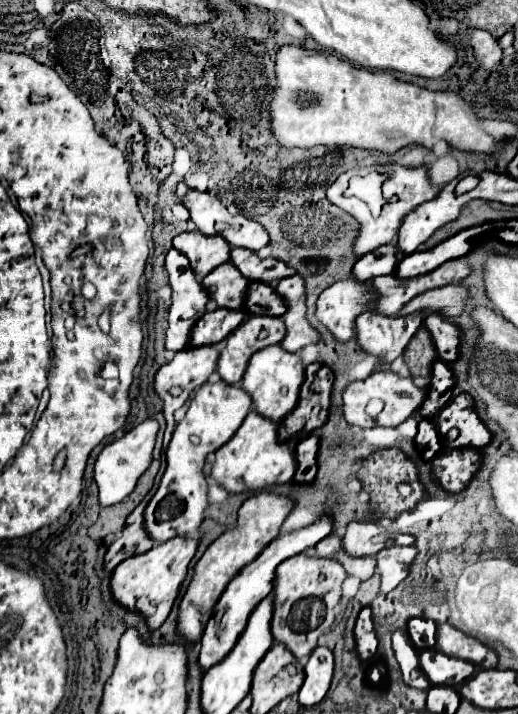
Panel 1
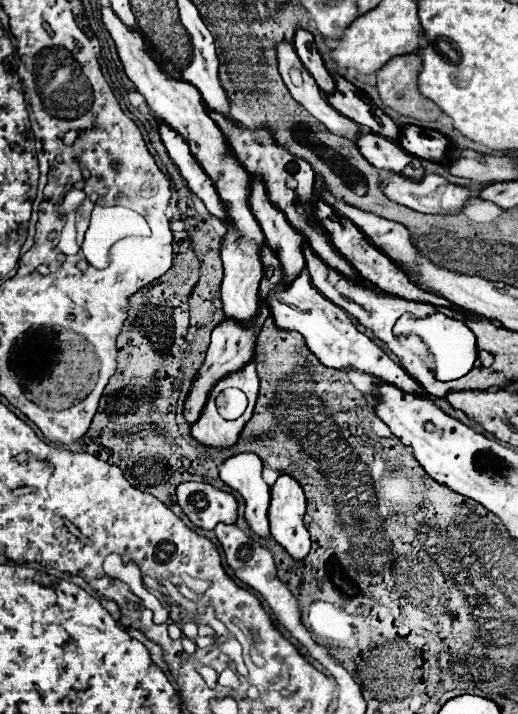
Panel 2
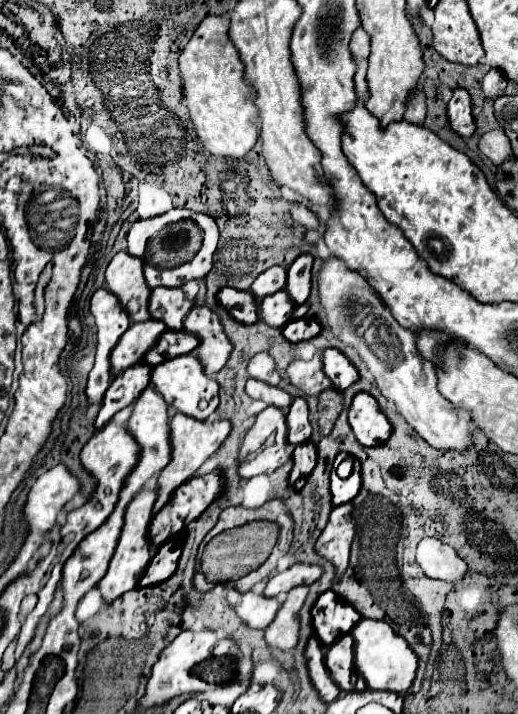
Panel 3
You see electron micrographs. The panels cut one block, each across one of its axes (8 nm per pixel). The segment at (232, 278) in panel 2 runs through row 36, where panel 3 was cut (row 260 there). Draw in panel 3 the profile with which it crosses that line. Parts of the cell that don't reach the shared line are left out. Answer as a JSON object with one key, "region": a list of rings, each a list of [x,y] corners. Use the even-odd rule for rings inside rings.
{"region":[[[118,252],[106,270],[106,288],[110,288],[124,306],[130,302],[130,298],[140,300],[140,310],[130,314],[132,322],[144,322],[150,318],[148,298],[152,290],[144,280],[142,266],[142,258],[130,256],[128,252]]]}

